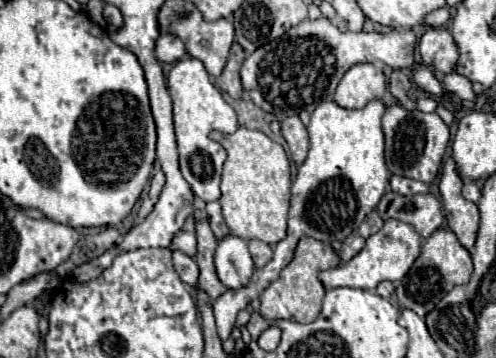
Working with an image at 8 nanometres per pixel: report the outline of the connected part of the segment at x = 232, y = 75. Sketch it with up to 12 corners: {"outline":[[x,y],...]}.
{"outline":[[234,44],[216,86],[232,98],[242,96],[240,68],[246,58],[242,46]]}

